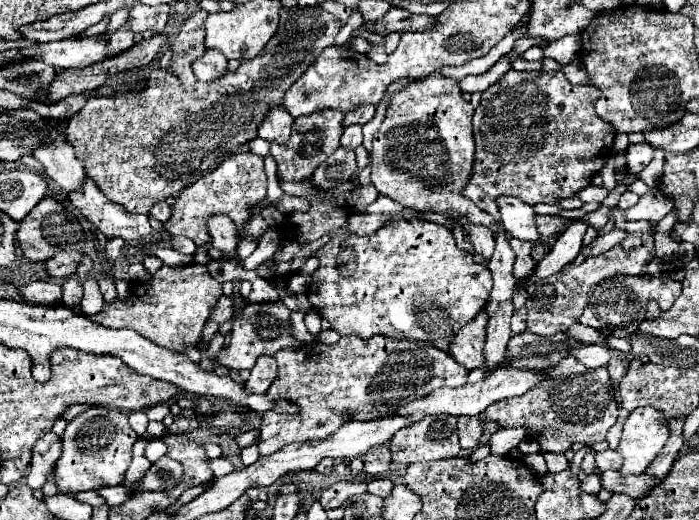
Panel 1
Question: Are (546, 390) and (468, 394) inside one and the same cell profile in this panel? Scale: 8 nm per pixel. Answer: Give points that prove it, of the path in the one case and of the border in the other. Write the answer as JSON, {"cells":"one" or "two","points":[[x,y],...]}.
{"cells":"two","points":[[458,418],[462,416],[478,417],[487,407],[496,402],[524,395],[533,385],[539,384],[539,381],[543,380],[542,374],[538,371]]}

